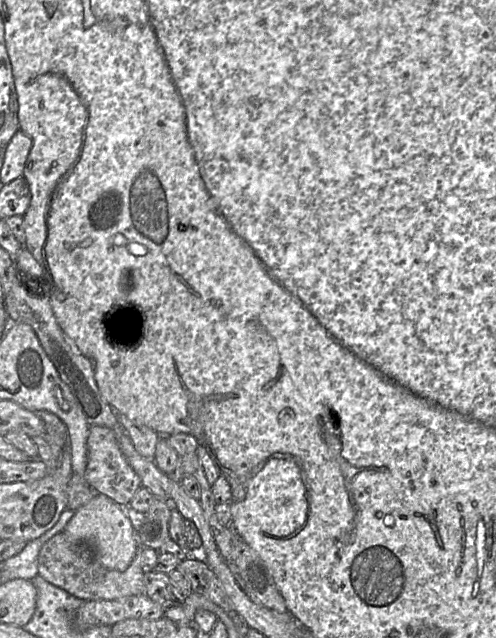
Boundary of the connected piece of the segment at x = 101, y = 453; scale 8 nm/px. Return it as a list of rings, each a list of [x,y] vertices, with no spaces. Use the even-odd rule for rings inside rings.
[[[90,426],[87,450],[85,483],[100,494],[108,496],[120,506],[129,505],[134,494],[142,486],[141,479],[123,456],[114,431],[103,426]]]

